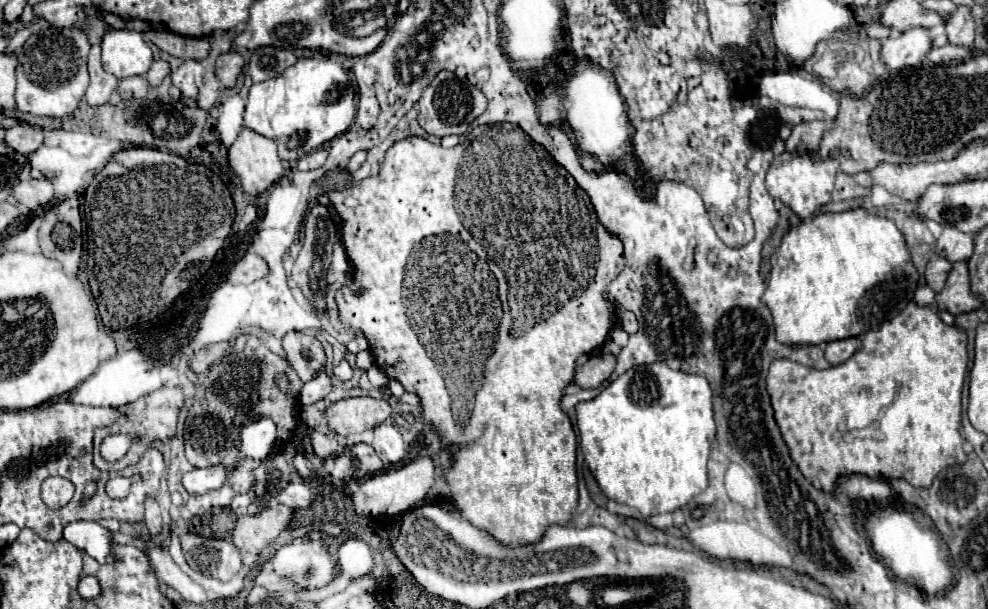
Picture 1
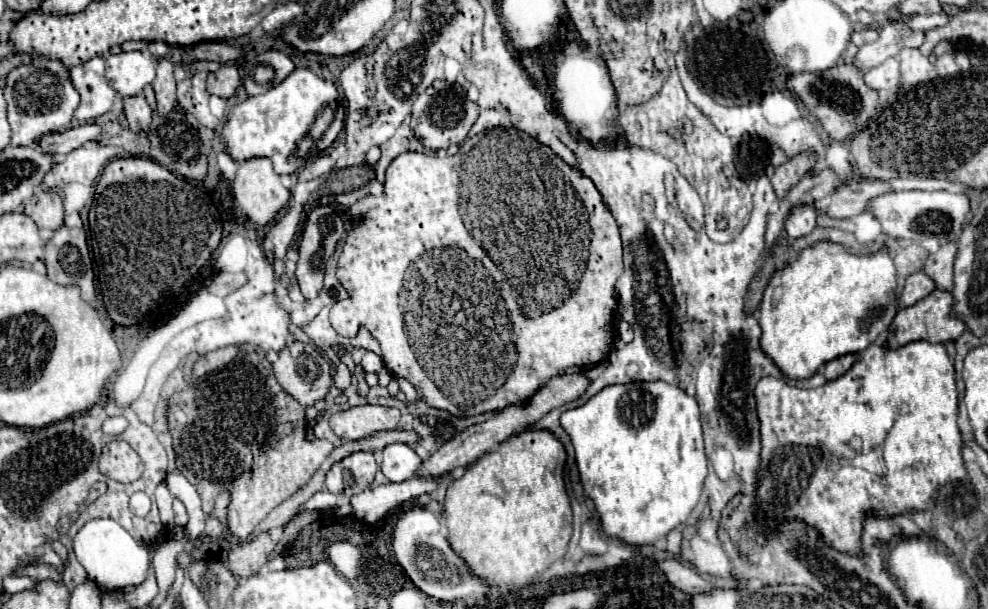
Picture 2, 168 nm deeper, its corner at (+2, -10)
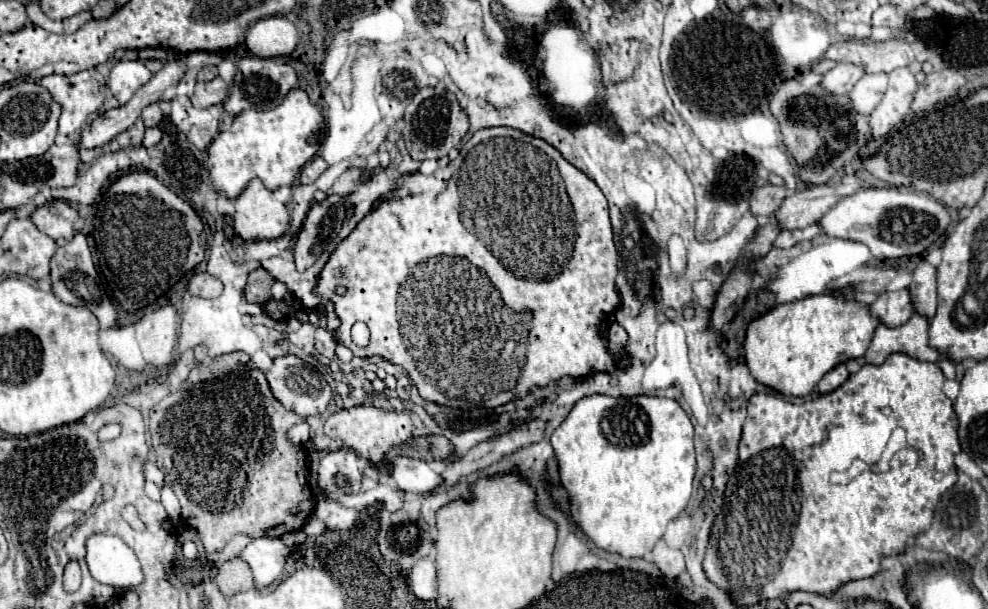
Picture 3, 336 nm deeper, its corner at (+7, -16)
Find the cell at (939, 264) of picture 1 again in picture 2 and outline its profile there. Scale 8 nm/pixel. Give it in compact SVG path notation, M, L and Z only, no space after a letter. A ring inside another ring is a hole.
M914 272L908 276L906 280L906 286L904 286L904 292L900 296L900 304L904 306L912 306L916 302L920 302L922 298L926 298L928 294L932 294L936 290L936 284L934 280L924 274L924 272Z

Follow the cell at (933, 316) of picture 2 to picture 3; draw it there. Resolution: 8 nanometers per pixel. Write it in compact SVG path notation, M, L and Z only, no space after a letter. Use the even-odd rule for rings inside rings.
M913 314L903 326L897 328L887 328L879 326L875 328L875 336L871 338L871 344L867 352L857 358L857 364L883 364L883 360L895 352L903 352L915 360L923 362L937 362L941 354L927 344L927 330L929 330L929 320Z

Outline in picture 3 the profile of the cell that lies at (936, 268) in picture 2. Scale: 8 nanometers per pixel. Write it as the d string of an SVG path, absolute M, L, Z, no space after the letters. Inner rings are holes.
M923 260L913 272L909 292L911 292L911 304L915 304L915 312L931 320L935 316L935 308L937 308L935 266L931 266L927 260Z

